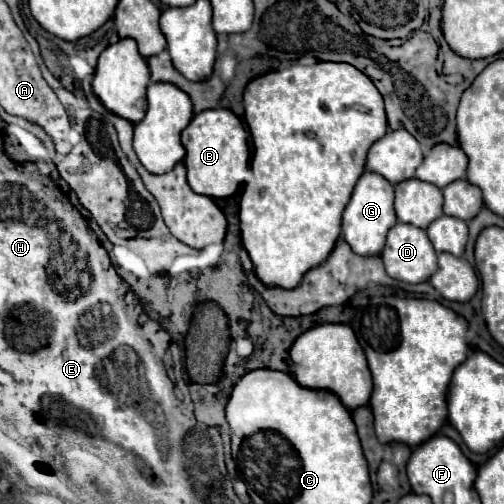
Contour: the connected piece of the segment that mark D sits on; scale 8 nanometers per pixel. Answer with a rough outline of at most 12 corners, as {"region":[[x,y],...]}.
{"region":[[389,230],[381,260],[391,278],[429,280],[437,252],[427,232]]}

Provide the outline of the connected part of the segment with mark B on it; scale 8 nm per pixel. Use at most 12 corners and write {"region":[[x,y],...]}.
{"region":[[227,108],[181,132],[187,180],[227,198],[255,178],[253,140]]}

